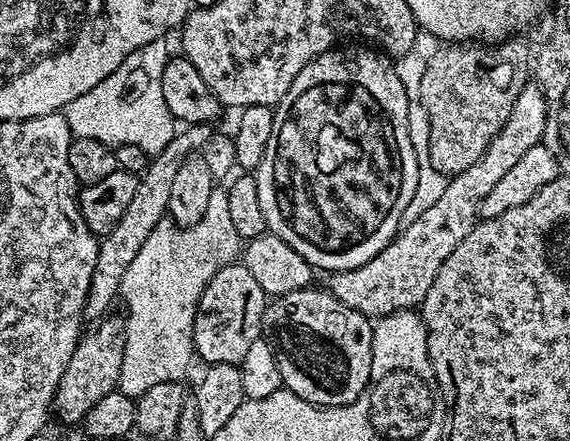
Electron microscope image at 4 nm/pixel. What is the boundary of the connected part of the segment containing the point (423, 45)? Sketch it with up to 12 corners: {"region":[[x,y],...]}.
{"region":[[421,32],[393,62],[407,94],[407,144],[417,167],[411,216],[441,200],[449,181],[429,160],[429,116],[418,102],[439,39]]}

